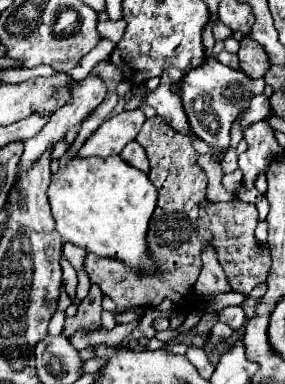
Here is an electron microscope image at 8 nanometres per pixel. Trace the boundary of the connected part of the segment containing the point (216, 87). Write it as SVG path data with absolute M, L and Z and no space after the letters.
M208 59L204 65L192 69L182 83L182 103L190 121L192 131L212 147L228 149L230 127L234 119L244 109L250 95L260 95L264 91L264 78L252 79L244 71L230 69L216 59Z

